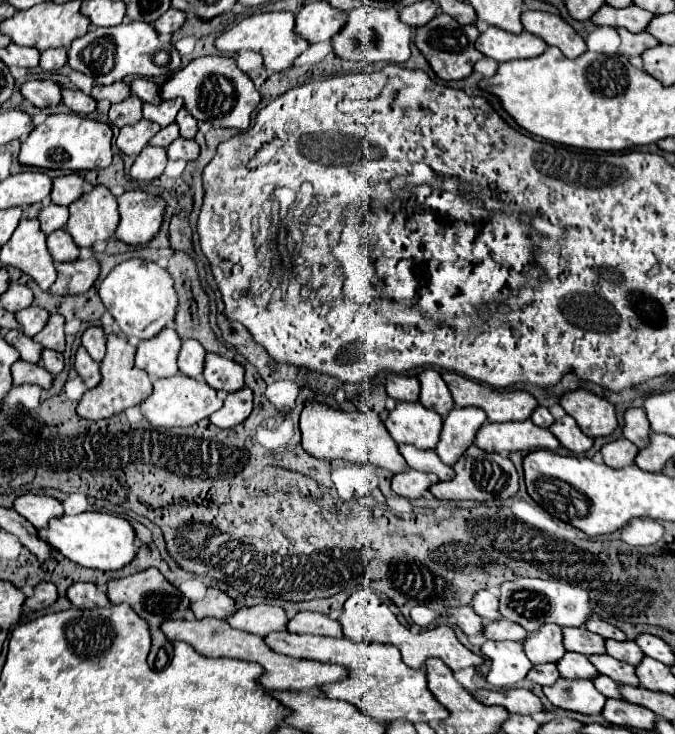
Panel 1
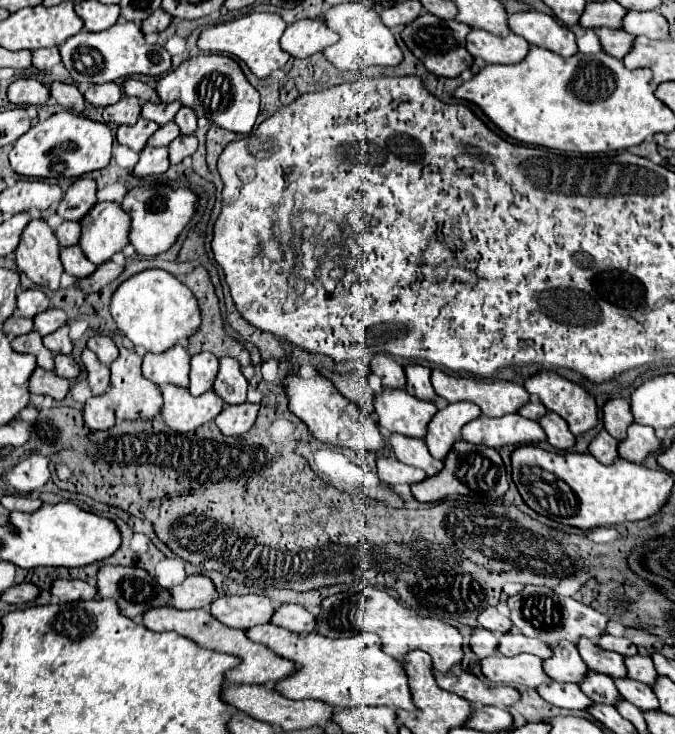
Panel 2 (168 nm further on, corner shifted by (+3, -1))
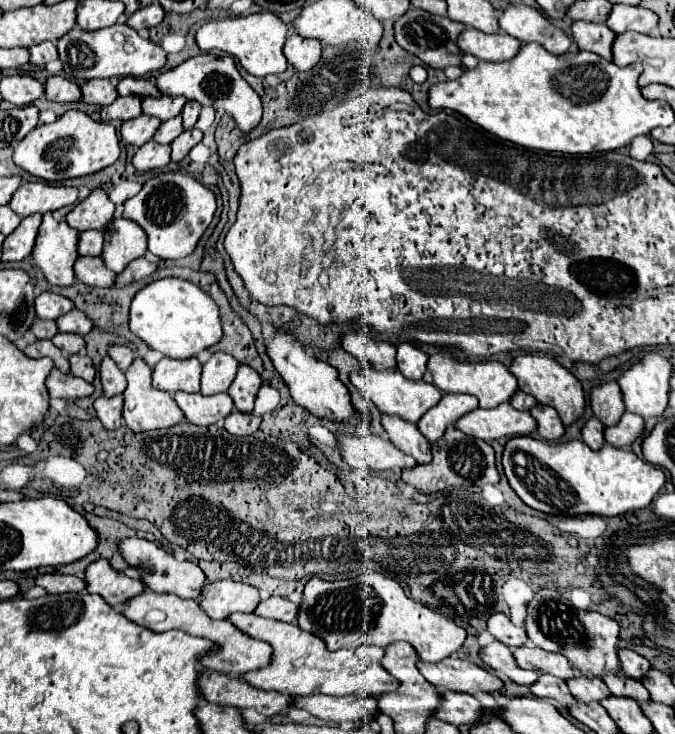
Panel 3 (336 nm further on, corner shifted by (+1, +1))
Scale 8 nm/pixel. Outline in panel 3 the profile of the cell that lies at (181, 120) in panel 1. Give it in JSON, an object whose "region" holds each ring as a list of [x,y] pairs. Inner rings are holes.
{"region":[[[190,100],[190,102],[186,102],[186,106],[184,106],[184,110],[182,110],[182,118],[184,118],[184,128],[186,130],[190,130],[190,128],[194,128],[194,124],[196,124],[196,120],[198,120],[198,114],[200,114],[200,104],[198,102],[194,102],[194,100]]]}

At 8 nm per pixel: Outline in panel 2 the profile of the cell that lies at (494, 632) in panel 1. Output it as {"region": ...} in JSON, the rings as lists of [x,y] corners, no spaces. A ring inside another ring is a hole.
{"region":[[[510,630],[510,632],[504,632],[500,636],[500,642],[498,642],[498,652],[504,654],[504,656],[516,656],[516,654],[522,654],[522,652],[528,652],[528,654],[534,654],[538,658],[548,658],[552,652],[548,648],[548,644],[536,640],[536,638],[528,638],[516,630]]]}

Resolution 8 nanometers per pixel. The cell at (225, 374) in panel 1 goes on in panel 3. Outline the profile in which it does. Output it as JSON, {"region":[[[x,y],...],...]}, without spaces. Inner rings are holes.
{"region":[[[240,364],[238,376],[236,376],[234,384],[230,386],[228,394],[232,396],[232,400],[240,412],[252,412],[254,398],[256,398],[260,386],[262,386],[260,374],[256,370],[252,370],[250,366]]]}

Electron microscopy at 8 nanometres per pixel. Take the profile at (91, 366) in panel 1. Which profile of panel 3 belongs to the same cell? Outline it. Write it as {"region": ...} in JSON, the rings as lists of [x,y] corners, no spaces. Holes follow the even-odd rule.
{"region":[[[104,358],[100,366],[100,376],[102,376],[102,386],[104,386],[106,396],[118,396],[128,386],[124,372],[114,364],[112,358]]]}

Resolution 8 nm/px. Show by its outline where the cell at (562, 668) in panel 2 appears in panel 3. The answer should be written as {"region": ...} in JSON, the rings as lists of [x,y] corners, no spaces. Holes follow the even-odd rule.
{"region":[[[580,676],[578,680],[568,680],[568,688],[572,696],[584,704],[602,702],[602,698],[610,698],[610,690],[602,680],[590,680],[586,676]]]}

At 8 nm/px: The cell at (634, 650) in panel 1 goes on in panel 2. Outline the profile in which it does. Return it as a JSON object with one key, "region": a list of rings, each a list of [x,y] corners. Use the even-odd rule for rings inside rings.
{"region":[[[642,654],[626,656],[624,664],[626,664],[630,678],[640,680],[640,682],[648,682],[648,686],[652,686],[652,682],[656,680],[656,670],[654,670],[650,656],[642,656]]]}

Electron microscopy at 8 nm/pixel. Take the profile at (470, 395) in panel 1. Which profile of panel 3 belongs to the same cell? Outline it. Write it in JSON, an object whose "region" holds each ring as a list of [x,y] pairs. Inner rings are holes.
{"region":[[[438,352],[432,354],[428,360],[428,374],[432,376],[432,382],[442,390],[442,392],[452,392],[452,394],[472,394],[480,400],[482,408],[494,408],[500,402],[506,402],[512,398],[512,394],[518,390],[516,378],[508,372],[504,364],[498,360],[484,360],[484,362],[468,362],[468,360],[458,360],[450,352]]]}

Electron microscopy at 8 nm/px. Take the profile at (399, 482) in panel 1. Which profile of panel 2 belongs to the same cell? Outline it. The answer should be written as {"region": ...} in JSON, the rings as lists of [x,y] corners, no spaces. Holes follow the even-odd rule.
{"region":[[[380,456],[378,458],[378,476],[386,486],[396,486],[396,484],[418,484],[426,478],[424,470],[406,466],[398,460],[392,460],[388,456]]]}

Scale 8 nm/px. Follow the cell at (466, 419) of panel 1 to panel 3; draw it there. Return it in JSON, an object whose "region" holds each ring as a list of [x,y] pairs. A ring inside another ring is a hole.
{"region":[[[442,394],[440,402],[432,406],[420,420],[418,420],[418,430],[428,438],[428,442],[438,440],[446,426],[454,424],[460,416],[466,412],[472,412],[478,408],[478,400],[470,394]]]}

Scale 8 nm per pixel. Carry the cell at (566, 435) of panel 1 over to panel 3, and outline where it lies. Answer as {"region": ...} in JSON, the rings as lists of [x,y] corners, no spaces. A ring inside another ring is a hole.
{"region":[[[536,404],[534,408],[530,408],[530,414],[532,414],[532,418],[538,424],[538,428],[536,428],[538,434],[544,440],[558,440],[558,438],[562,438],[564,424],[560,422],[560,416],[558,416],[558,412],[554,408]]]}

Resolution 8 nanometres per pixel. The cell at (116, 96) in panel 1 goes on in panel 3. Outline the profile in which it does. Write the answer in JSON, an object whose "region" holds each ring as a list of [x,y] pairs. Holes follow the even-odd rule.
{"region":[[[88,80],[82,86],[82,102],[86,104],[108,106],[114,98],[118,98],[118,92],[110,80]]]}

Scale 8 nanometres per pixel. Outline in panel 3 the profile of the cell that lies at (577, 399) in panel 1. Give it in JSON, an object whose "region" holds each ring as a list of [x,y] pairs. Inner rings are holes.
{"region":[[[522,354],[516,356],[508,368],[516,380],[518,380],[518,388],[530,396],[534,396],[540,404],[544,406],[552,406],[558,414],[564,426],[572,424],[574,420],[578,420],[584,412],[584,392],[582,392],[582,384],[562,366],[558,364],[554,358],[550,356],[538,356],[538,354]]]}

